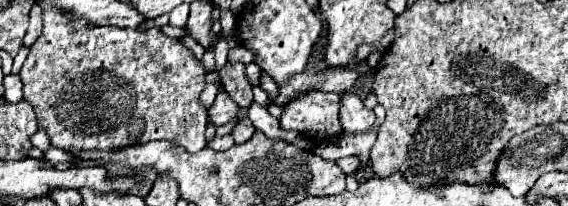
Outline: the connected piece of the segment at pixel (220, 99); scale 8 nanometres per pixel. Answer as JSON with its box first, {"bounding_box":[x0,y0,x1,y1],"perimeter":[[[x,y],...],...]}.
{"bounding_box":[209,90,239,126],"perimeter":[[[219,90],[215,96],[213,106],[209,108],[209,118],[215,126],[223,126],[227,124],[235,114],[239,112],[239,106],[229,98],[229,94],[225,90]]]}

